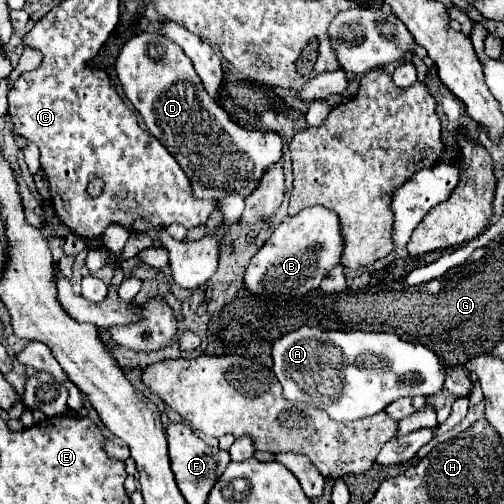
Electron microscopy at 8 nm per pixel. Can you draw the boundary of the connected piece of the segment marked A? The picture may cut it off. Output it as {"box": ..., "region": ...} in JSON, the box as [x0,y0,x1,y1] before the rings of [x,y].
{"box":[273,326,447,420],"region":[[[309,326],[293,330],[273,344],[273,372],[283,386],[285,400],[311,404],[327,412],[333,420],[359,420],[365,416],[373,416],[385,410],[387,404],[391,404],[393,400],[405,396],[435,396],[443,390],[447,376],[447,368],[441,366],[435,352],[431,352],[423,344],[407,342],[393,332],[333,332]]]}

